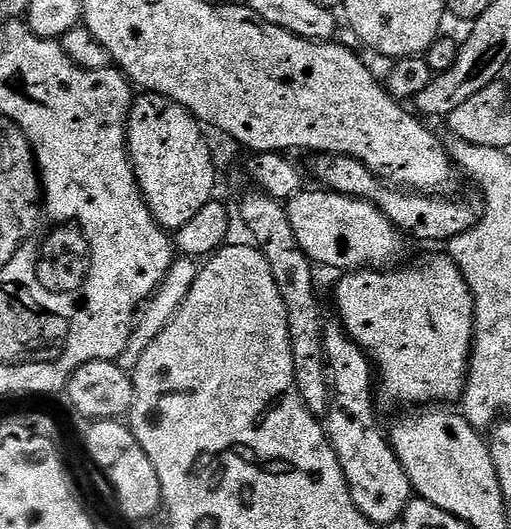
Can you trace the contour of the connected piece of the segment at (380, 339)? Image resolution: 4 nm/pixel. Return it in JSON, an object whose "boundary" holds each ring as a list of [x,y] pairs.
{"boundary":[[[443,255],[443,257],[427,257],[424,261],[419,261],[416,265],[407,265],[404,269],[399,269],[400,267],[388,267],[386,269],[361,269],[358,271],[348,272],[346,275],[340,276],[343,277],[339,281],[339,286],[335,289],[335,305],[339,308],[339,317],[338,320],[341,322],[344,329],[346,329],[347,334],[353,338],[357,344],[361,346],[364,353],[367,354],[369,360],[371,360],[372,366],[377,370],[377,397],[380,402],[383,401],[387,405],[411,405],[407,407],[431,407],[436,403],[455,403],[460,400],[463,396],[463,388],[467,386],[467,370],[471,364],[471,343],[475,340],[475,300],[471,294],[471,288],[467,286],[467,280],[463,278],[462,271],[459,270],[459,265],[456,261],[452,259],[449,255]]]}

